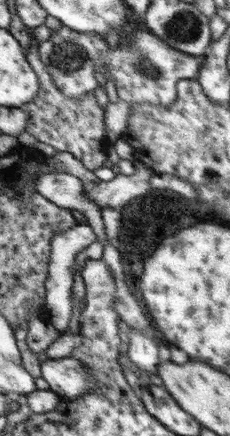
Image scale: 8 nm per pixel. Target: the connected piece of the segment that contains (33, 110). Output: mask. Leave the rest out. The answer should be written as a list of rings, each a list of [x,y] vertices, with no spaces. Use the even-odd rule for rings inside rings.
[[[36,43],[30,48],[29,60],[41,76],[41,92],[32,104],[23,106],[31,115],[27,132],[38,141],[53,145],[60,152],[73,153],[92,171],[102,169],[108,161],[111,142],[107,128],[107,113],[98,103],[98,97],[94,93],[89,93],[85,97],[69,97],[43,62],[39,44]]]

